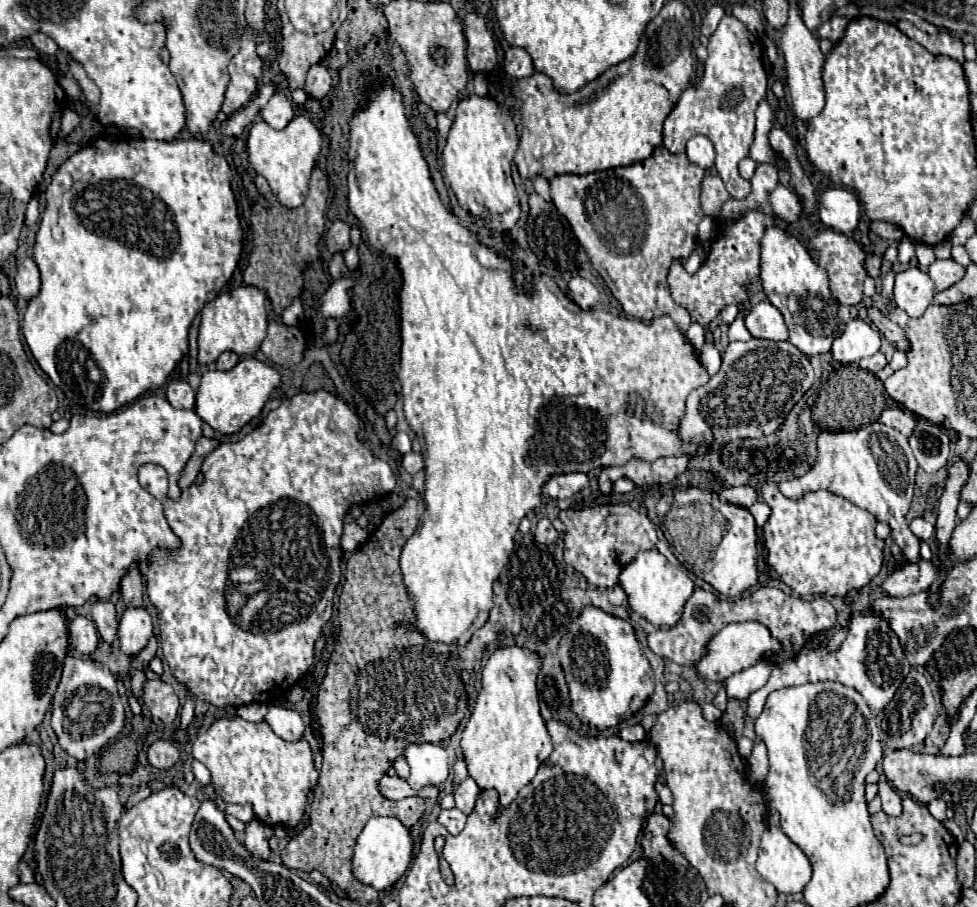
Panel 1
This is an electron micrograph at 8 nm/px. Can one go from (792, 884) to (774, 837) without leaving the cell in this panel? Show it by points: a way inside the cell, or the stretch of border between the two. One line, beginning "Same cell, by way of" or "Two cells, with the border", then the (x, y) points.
Same cell, by way of (786, 880)

